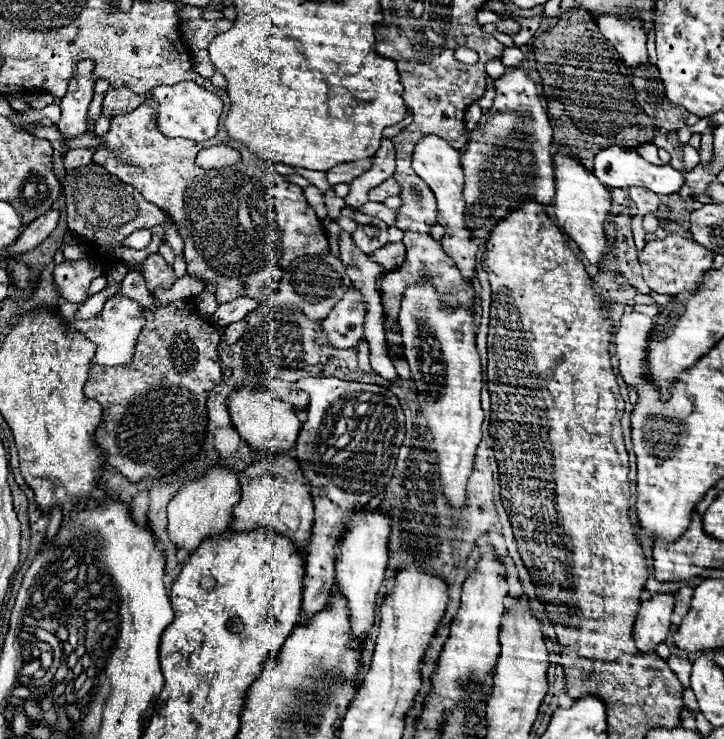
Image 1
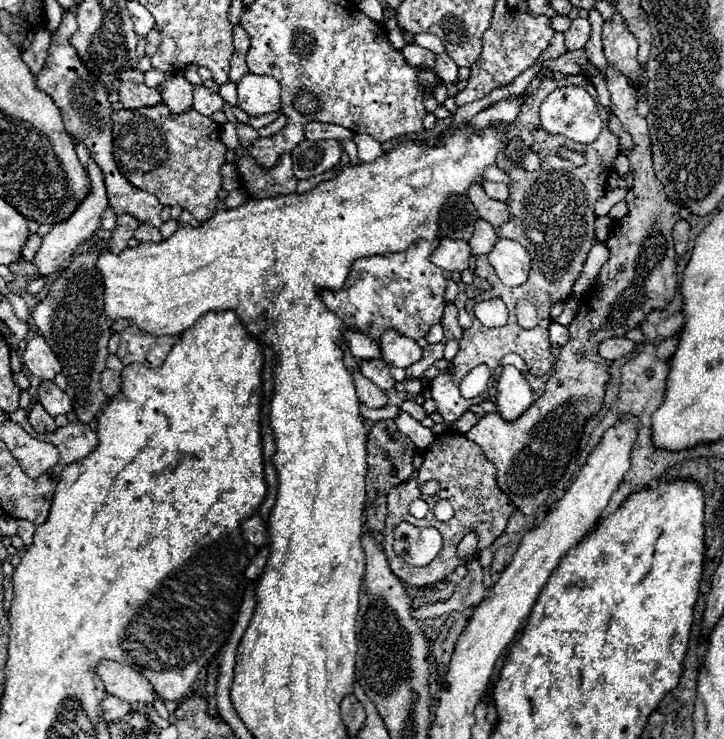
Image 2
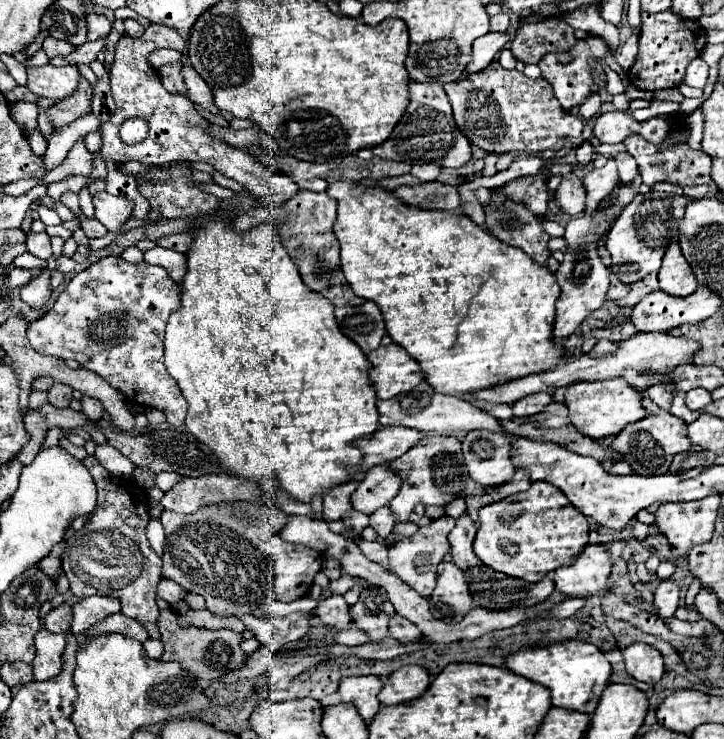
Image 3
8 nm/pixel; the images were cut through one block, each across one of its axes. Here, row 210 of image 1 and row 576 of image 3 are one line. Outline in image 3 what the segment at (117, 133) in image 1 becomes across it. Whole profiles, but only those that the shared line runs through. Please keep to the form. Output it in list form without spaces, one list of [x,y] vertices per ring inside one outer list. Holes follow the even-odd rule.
[[[226,502],[216,506],[204,506],[194,514],[162,514],[162,526],[166,532],[164,546],[164,578],[178,582],[184,590],[204,596],[206,608],[214,614],[232,616],[232,614],[252,614],[262,608],[266,602],[294,602],[310,592],[314,576],[322,570],[322,556],[308,546],[298,546],[284,542],[278,538],[278,530],[282,530],[282,522],[286,522],[286,514],[276,506],[260,506],[256,502],[234,502],[242,514],[250,514],[250,522],[238,518],[238,514],[230,514],[226,510]]]

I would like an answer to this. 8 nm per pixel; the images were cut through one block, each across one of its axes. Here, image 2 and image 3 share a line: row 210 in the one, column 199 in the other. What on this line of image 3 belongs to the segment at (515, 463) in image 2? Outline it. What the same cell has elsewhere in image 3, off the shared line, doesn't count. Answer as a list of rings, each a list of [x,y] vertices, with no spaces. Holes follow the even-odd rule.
[[[166,608],[158,616],[158,628],[162,634],[164,654],[160,660],[176,660],[182,668],[186,668],[194,678],[204,680],[218,680],[220,676],[236,670],[246,660],[246,654],[240,648],[242,634],[236,634],[232,630],[206,630],[206,628],[194,628],[194,626],[180,626],[178,614],[172,608]]]

